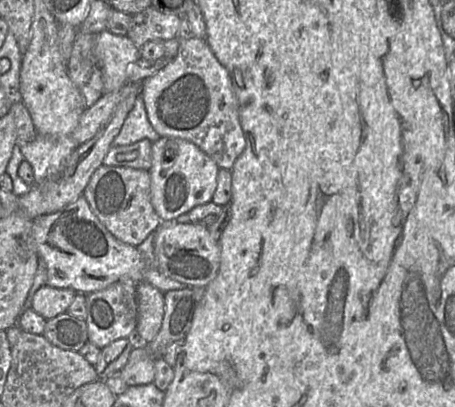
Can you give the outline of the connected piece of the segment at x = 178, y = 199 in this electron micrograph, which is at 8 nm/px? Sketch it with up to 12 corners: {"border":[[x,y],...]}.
{"border":[[194,143],[152,144],[151,203],[173,220],[212,201],[219,166]]}

